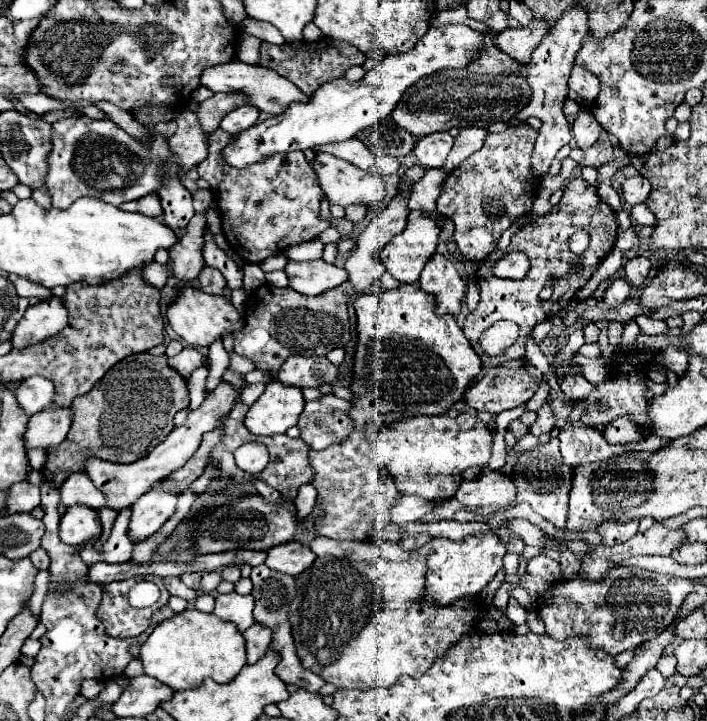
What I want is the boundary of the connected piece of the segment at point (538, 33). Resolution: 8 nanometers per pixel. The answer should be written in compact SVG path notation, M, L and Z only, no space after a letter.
M533 20L525 28L507 28L495 36L495 46L511 56L515 62L523 64L531 60L531 52L539 46L539 40L547 34L547 24L543 20Z

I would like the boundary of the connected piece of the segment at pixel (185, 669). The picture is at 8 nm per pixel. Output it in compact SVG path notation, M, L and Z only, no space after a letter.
M195 608L175 614L175 618L169 618L163 624L157 624L147 642L141 646L139 658L147 676L163 680L163 684L173 690L199 688L207 678L213 678L221 684L231 682L247 664L245 638L239 634L235 624Z

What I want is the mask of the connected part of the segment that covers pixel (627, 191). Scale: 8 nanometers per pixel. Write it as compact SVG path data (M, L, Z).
M631 176L623 182L623 198L627 204L645 204L647 196L651 192L651 184L643 176Z

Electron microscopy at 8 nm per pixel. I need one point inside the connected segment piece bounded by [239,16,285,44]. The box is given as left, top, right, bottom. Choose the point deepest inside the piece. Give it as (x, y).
(263, 31)

